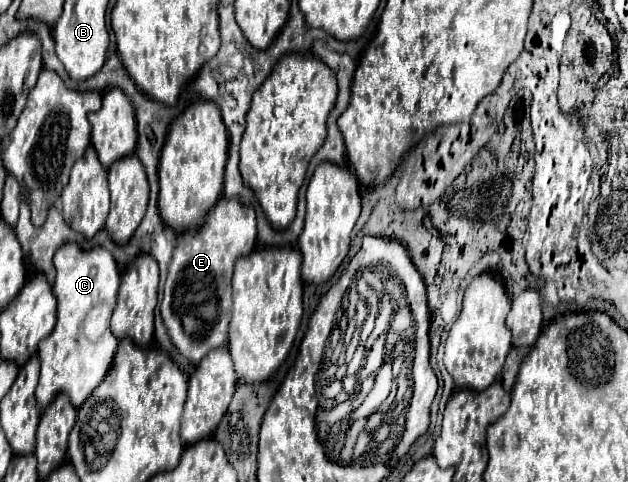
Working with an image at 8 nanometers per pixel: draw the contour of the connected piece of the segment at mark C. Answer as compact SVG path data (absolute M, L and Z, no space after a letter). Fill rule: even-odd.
M63 244L53 264L57 268L53 284L57 296L57 324L53 332L39 342L41 378L35 396L39 406L45 408L53 400L53 394L65 392L79 408L109 372L117 350L117 338L109 330L109 318L117 304L119 268L105 248L83 250L77 244Z

